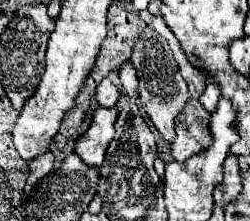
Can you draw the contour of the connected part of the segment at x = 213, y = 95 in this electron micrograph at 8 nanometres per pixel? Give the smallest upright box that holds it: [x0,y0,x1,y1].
[199,80,219,114]

